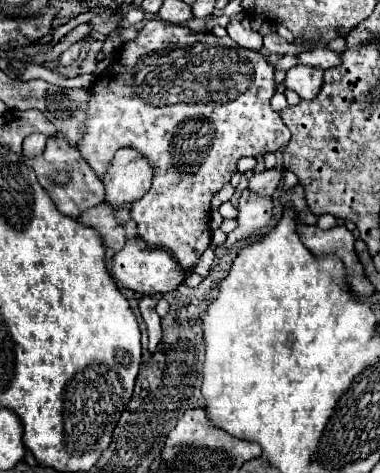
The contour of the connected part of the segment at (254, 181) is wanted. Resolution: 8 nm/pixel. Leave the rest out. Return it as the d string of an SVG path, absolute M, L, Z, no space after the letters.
M269 169L269 171L263 171L263 173L259 173L259 175L253 175L253 177L249 179L247 189L249 189L251 193L255 193L255 195L271 197L279 183L281 183L281 173L279 173L277 169Z

